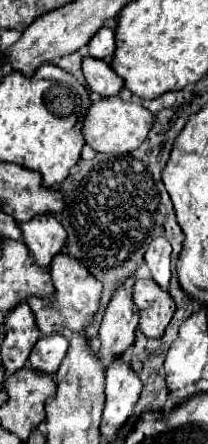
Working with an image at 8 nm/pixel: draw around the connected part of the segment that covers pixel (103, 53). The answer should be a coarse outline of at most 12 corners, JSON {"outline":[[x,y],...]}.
{"outline":[[102,27],[88,43],[94,59],[112,59],[114,31]]}

